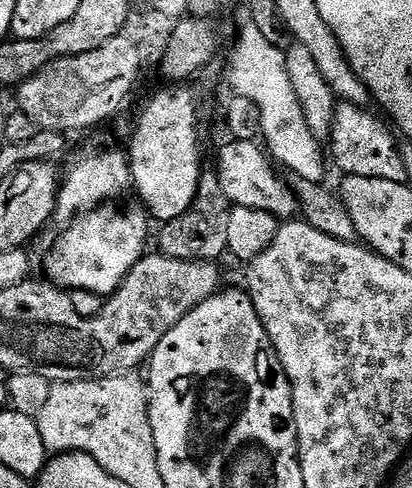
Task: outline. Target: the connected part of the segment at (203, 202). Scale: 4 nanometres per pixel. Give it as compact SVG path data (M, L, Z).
M201 171L198 182L198 194L186 210L178 218L167 221L160 232L159 251L170 258L179 260L210 260L219 261L220 255L228 252L228 239L226 238L226 222L230 205L222 190L222 182L215 171Z

